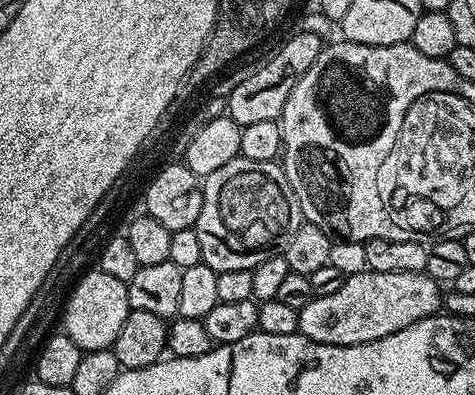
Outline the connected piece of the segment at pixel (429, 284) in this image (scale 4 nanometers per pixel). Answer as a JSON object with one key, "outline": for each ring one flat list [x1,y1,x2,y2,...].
{"outline":[[366,269,362,274,350,274,345,283,332,296,312,298,307,308,297,311,299,316,299,333,304,338,315,340,328,346,350,346,363,344,371,340,379,340,383,336,391,336,391,332,399,332,419,320,429,318,438,313,443,306,443,290,432,276,415,272,375,272]]}

